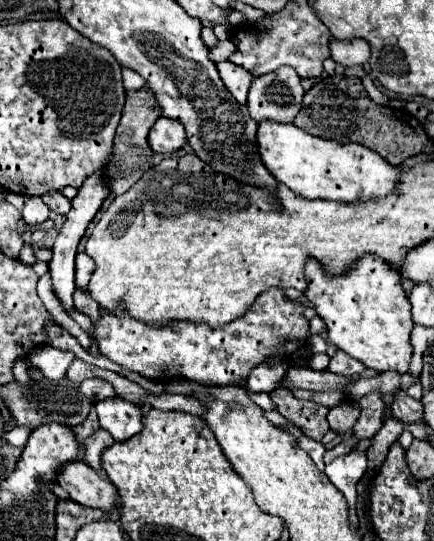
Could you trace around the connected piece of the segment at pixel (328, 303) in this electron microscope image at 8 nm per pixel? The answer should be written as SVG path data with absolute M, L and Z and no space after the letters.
M367 256L359 260L345 276L325 276L325 270L309 260L305 266L307 276L307 300L315 306L317 314L325 322L329 340L349 356L363 362L375 372L395 370L405 374L411 362L411 304L401 288L399 272L393 272L377 256Z

